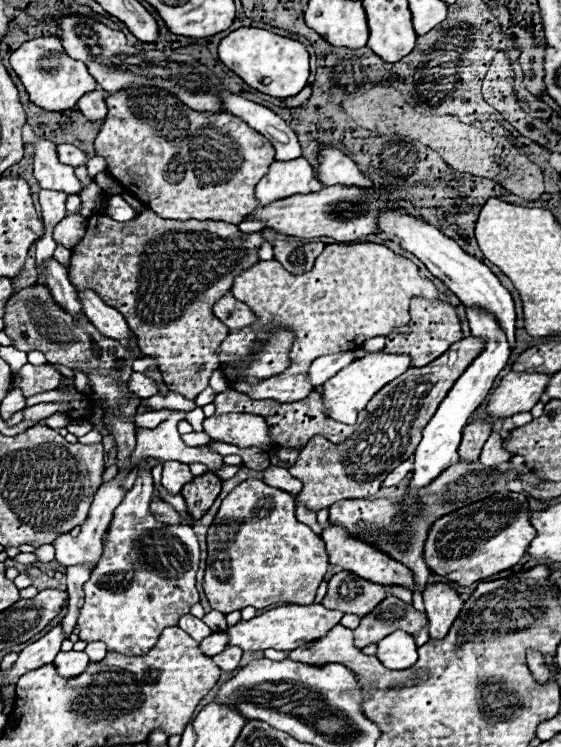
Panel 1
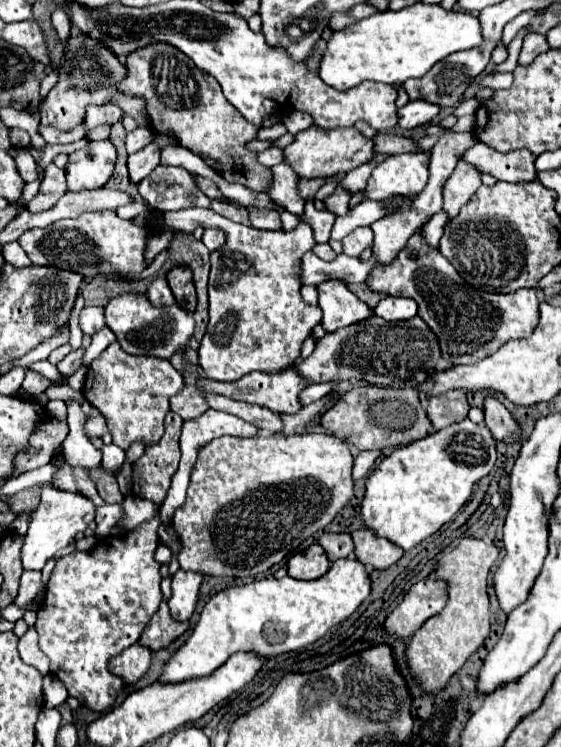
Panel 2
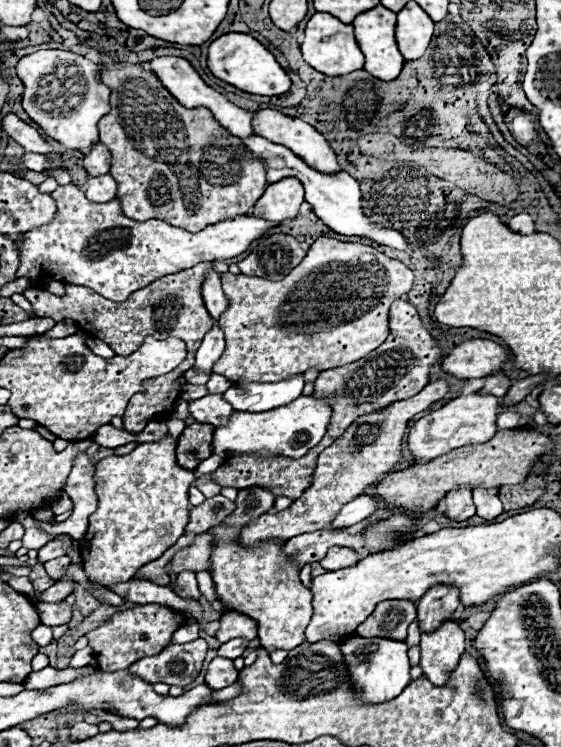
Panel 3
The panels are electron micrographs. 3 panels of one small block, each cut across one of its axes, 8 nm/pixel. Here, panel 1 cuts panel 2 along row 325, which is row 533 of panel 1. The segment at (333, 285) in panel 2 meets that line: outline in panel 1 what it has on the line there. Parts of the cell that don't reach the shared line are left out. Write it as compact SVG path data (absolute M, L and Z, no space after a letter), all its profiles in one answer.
M330 524L322 530L322 538L326 542L326 552L330 556L330 564L340 566L342 570L350 570L350 572L354 572L370 582L378 582L384 586L406 586L410 590L414 588L414 576L404 564L400 564L394 558L390 558L388 554L380 552L372 544L368 544L356 536L350 536L350 532L346 532L346 528Z

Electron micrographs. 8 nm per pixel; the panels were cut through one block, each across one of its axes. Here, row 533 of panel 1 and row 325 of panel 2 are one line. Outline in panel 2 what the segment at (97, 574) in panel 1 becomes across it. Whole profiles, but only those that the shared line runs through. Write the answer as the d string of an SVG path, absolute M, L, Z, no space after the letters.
M122 294L108 302L106 310L106 326L116 334L120 346L128 354L136 356L156 356L170 358L178 348L186 348L188 338L194 334L194 316L182 310L178 304L166 308L154 308L150 300L142 294Z

